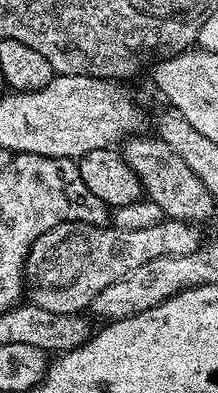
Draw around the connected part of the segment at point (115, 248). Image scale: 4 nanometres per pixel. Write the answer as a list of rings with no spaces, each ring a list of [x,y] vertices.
[[[162,219],[150,227],[138,227],[138,231],[126,231],[103,225],[87,225],[77,221],[64,221],[58,227],[50,227],[46,235],[38,235],[30,247],[24,260],[24,288],[29,302],[38,307],[46,307],[46,311],[59,313],[80,313],[91,306],[92,300],[114,283],[114,279],[122,279],[126,271],[134,271],[134,267],[142,267],[142,263],[150,263],[150,259],[162,259],[174,255],[190,255],[190,251],[198,251],[202,237],[195,224],[187,221]]]

